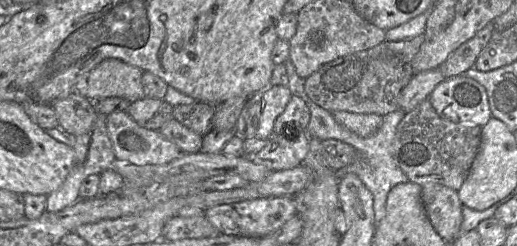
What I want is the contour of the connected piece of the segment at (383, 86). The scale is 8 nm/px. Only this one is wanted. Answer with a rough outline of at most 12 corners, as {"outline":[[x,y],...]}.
{"outline":[[424,33],[323,64],[304,80],[323,109],[399,109]]}

